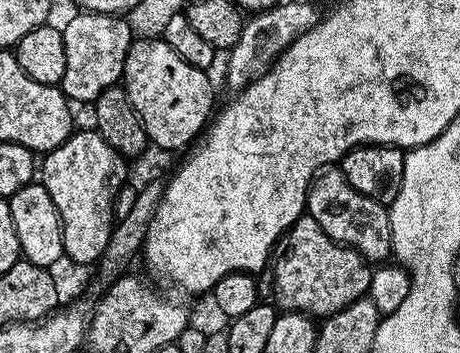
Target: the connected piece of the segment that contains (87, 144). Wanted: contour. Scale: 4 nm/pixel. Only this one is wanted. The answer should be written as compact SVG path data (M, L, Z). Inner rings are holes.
M79 129L71 134L66 143L60 144L60 148L45 155L46 163L40 166L48 196L52 196L56 212L60 212L64 255L77 258L80 264L86 266L93 263L93 258L94 261L101 259L103 245L110 239L112 203L119 187L127 183L128 169L127 163L120 160L116 148L109 146L97 129L89 129Z

